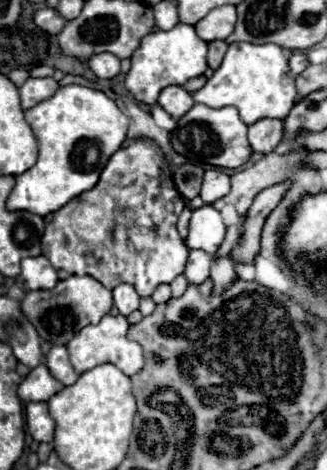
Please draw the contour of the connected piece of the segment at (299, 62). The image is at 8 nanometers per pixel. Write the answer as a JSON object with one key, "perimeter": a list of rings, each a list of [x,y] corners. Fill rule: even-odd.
{"perimeter":[[[295,51],[291,57],[289,57],[289,65],[291,65],[291,71],[295,73],[295,75],[299,75],[299,73],[303,73],[305,71],[305,67],[307,67],[307,55],[303,53],[303,51]]]}

